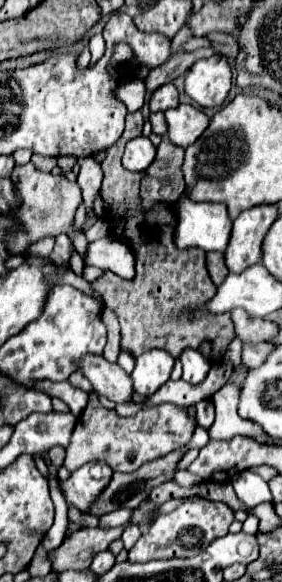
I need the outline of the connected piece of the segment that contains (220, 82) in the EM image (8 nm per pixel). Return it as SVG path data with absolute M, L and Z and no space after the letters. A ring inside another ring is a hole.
M224 58L198 60L186 74L184 92L204 108L220 106L232 82L232 70Z

